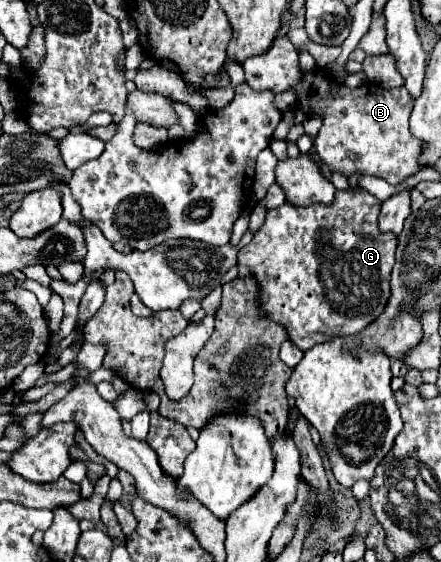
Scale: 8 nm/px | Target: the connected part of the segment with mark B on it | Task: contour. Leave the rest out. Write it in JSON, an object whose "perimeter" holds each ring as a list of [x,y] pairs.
{"perimeter":[[[286,34],[274,40],[268,54],[250,58],[242,64],[250,88],[256,92],[270,90],[274,94],[292,90],[296,94],[296,110],[306,116],[322,118],[316,148],[320,160],[332,172],[340,172],[346,178],[352,174],[376,176],[384,178],[388,184],[400,184],[420,170],[418,156],[422,152],[422,142],[416,140],[408,128],[412,98],[404,86],[392,90],[370,82],[364,82],[358,88],[348,88],[346,84],[336,86],[328,70],[314,68],[310,72],[300,72],[298,66],[298,52]]]}

